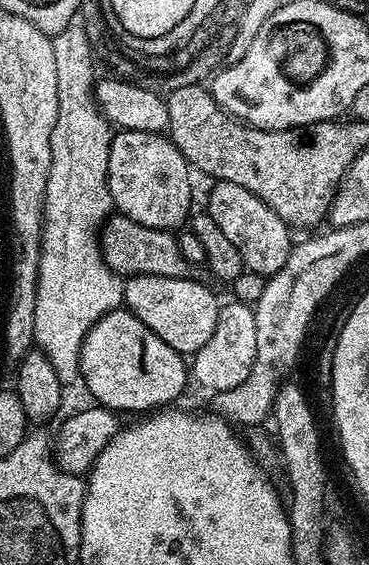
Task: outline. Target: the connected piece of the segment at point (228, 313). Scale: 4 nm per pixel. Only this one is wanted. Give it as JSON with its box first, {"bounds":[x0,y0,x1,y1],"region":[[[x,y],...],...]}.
{"bounds":[193,301,257,392],"region":[[[224,301],[219,308],[217,328],[205,344],[193,356],[193,378],[210,392],[237,388],[249,376],[251,365],[257,356],[257,320],[254,309],[248,303]]]}

